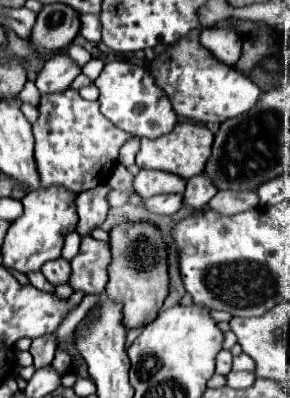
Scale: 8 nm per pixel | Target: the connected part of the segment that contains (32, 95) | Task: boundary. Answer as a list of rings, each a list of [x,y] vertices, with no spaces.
[[[28,79],[28,81],[26,81],[26,85],[24,85],[24,89],[20,91],[18,99],[20,99],[22,103],[30,103],[30,105],[38,107],[38,103],[40,103],[40,93],[36,91],[36,85],[34,85],[34,81],[32,81],[32,79]]]

